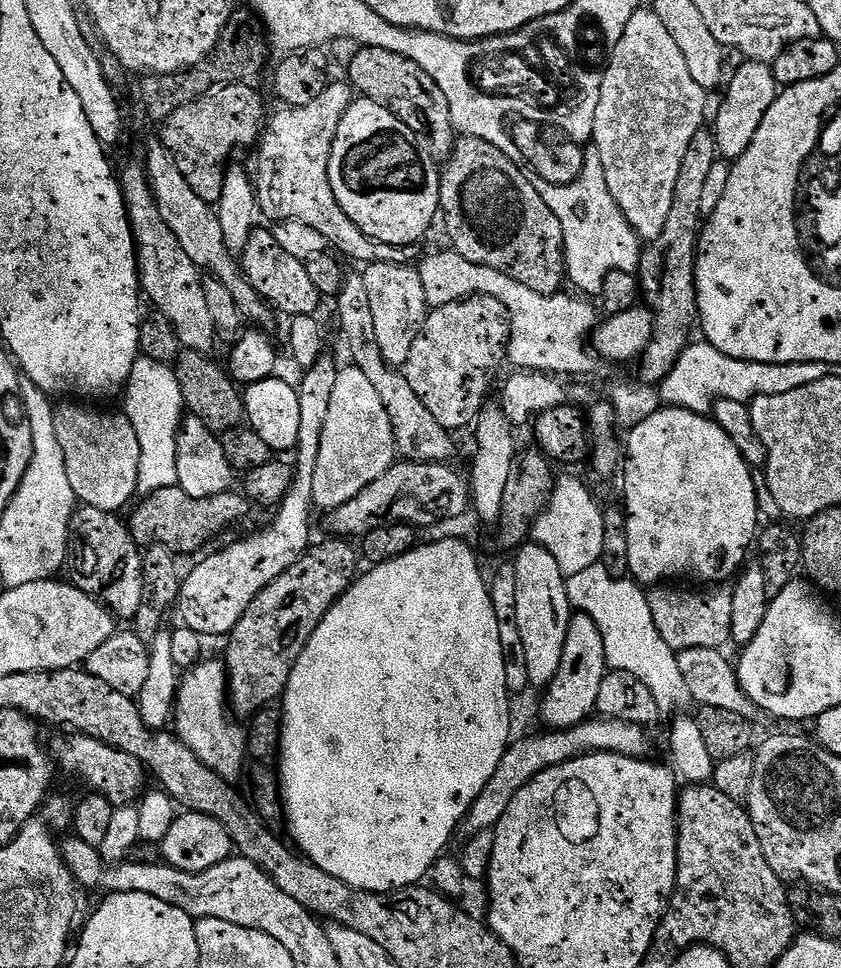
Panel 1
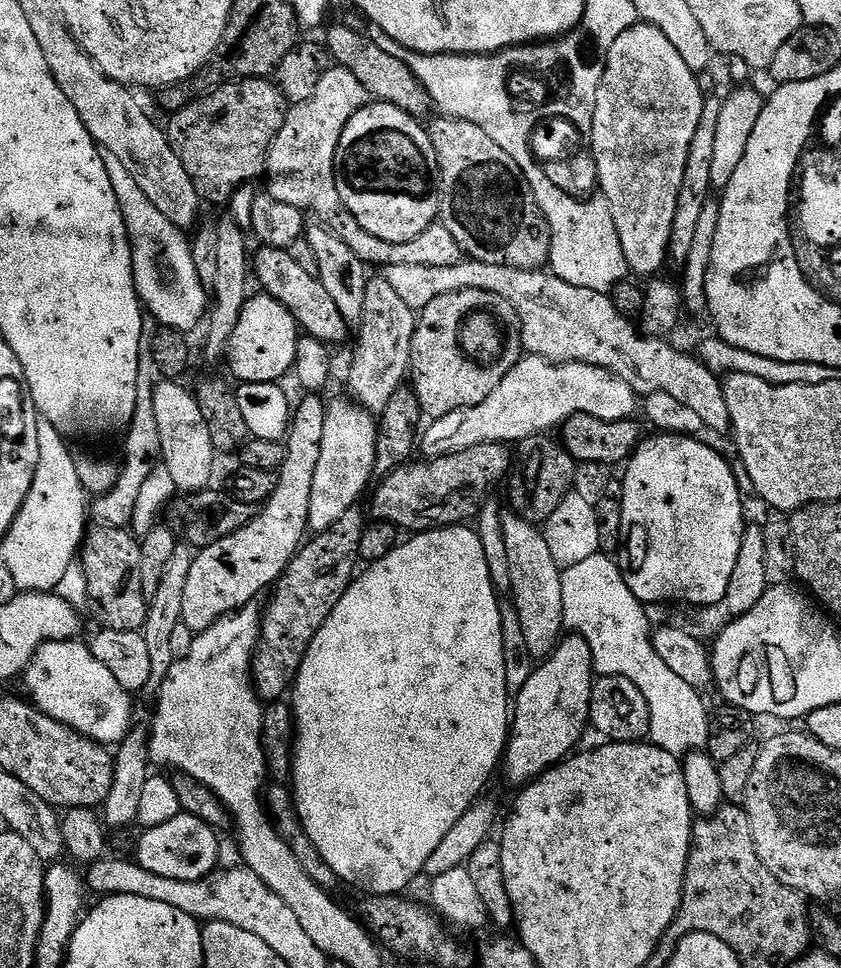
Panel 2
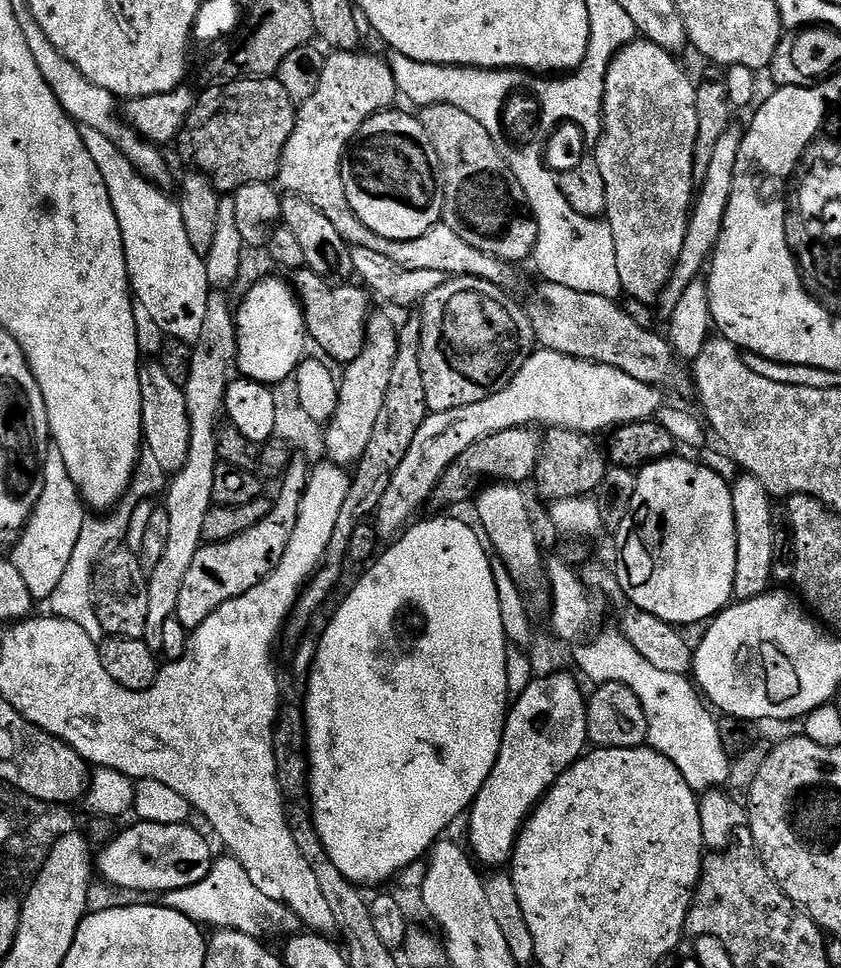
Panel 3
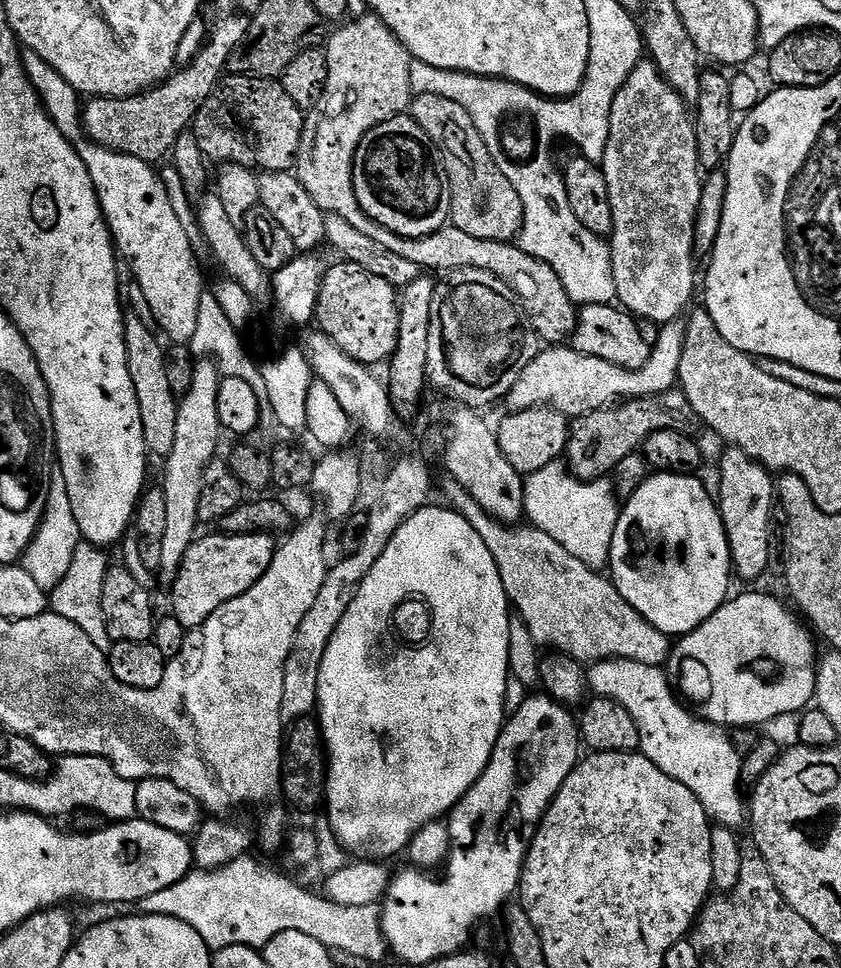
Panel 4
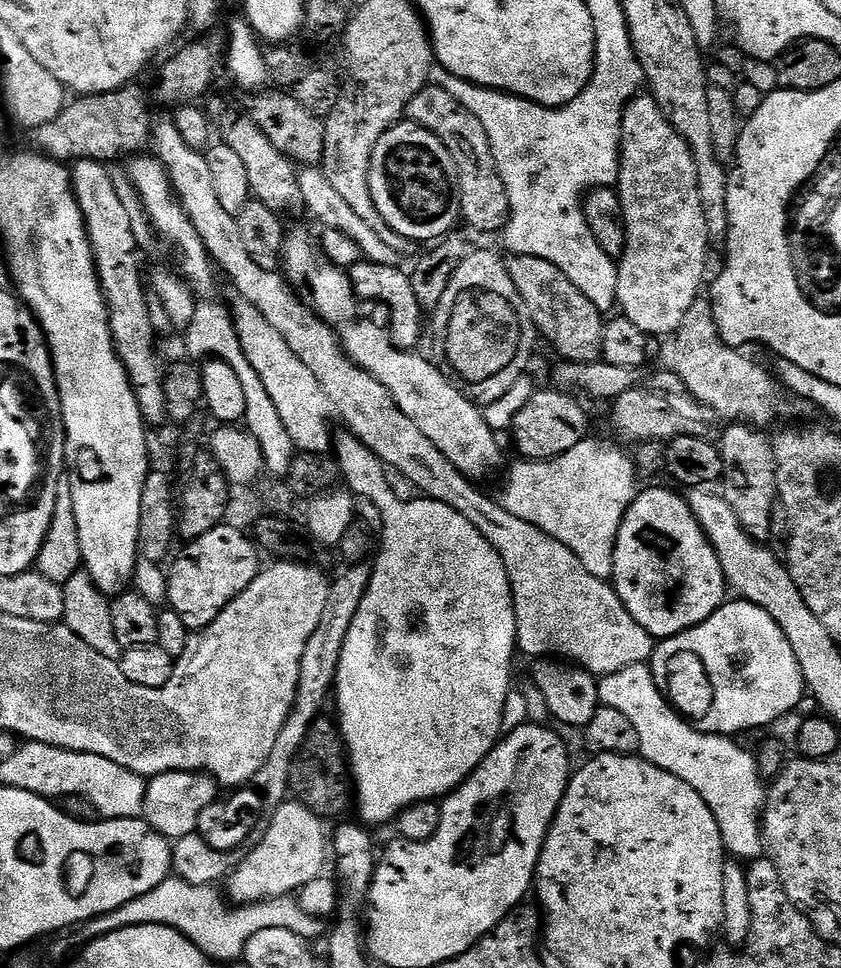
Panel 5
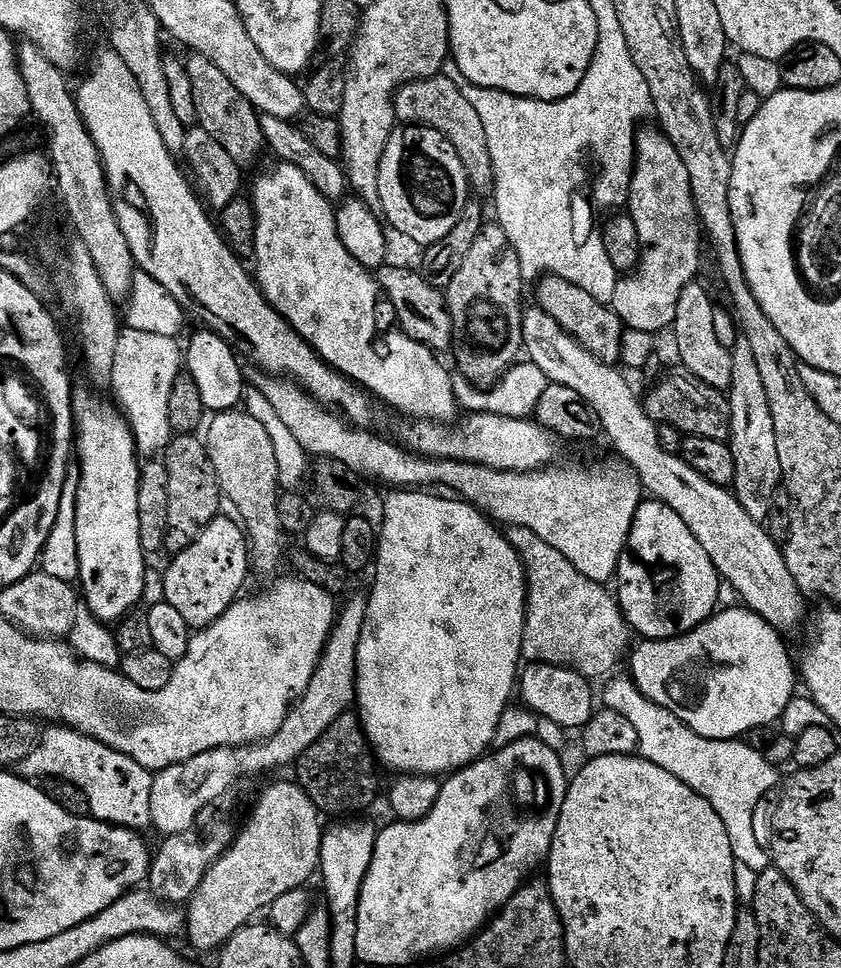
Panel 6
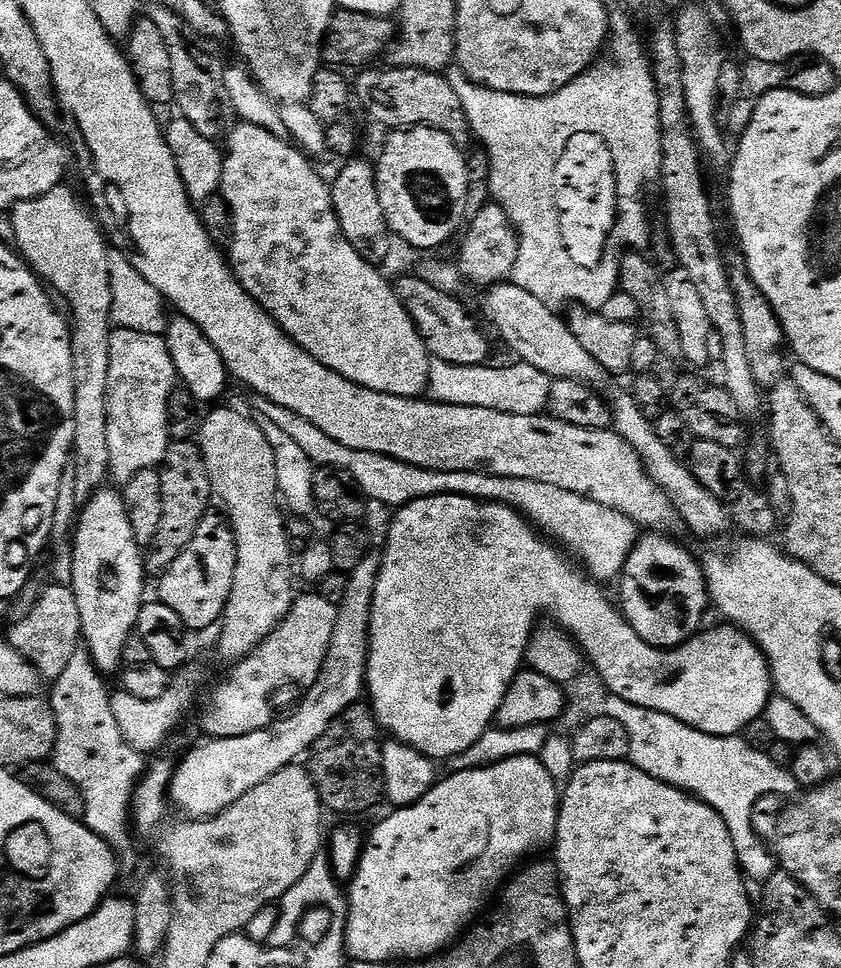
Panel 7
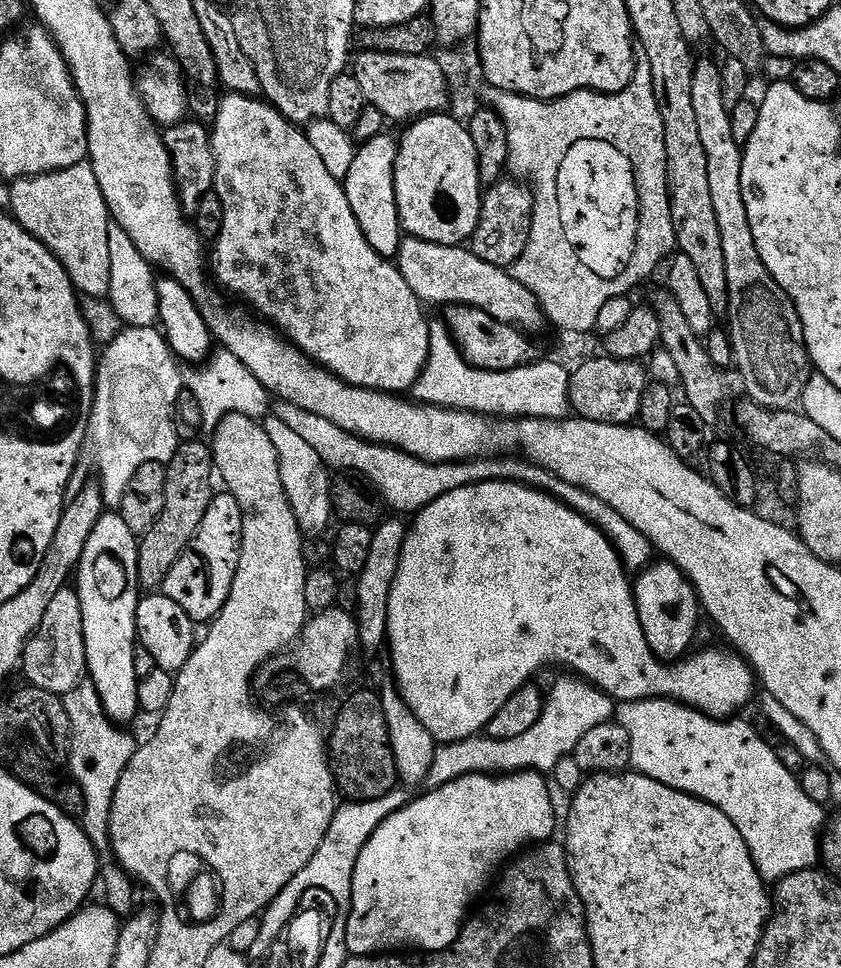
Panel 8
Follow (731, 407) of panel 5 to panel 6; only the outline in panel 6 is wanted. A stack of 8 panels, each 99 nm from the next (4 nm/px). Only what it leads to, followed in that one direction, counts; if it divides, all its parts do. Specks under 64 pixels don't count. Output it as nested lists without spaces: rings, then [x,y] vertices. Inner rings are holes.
[[[694,282],[686,286],[678,298],[678,310],[670,332],[676,335],[676,352],[684,363],[681,364],[683,371],[694,374],[694,378],[706,382],[706,386],[727,390],[732,373],[732,354],[722,346],[722,342],[718,342],[718,334],[714,334],[714,314],[717,311],[717,305],[712,305],[711,294],[700,282]]]

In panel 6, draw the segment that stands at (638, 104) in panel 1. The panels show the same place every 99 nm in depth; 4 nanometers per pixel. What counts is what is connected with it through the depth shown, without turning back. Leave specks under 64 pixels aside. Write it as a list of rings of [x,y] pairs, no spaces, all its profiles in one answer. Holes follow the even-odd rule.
[[[644,126],[636,133],[636,163],[632,166],[632,181],[630,182],[630,190],[626,197],[627,215],[631,216],[634,227],[638,229],[638,242],[640,243],[640,265],[637,266],[635,272],[625,275],[623,278],[617,279],[616,289],[614,290],[614,298],[610,305],[613,312],[618,314],[618,318],[623,322],[625,328],[633,328],[634,330],[646,330],[653,334],[660,334],[660,331],[671,329],[676,311],[678,310],[678,298],[682,296],[682,290],[686,290],[686,286],[690,286],[697,279],[696,276],[700,272],[700,248],[702,252],[702,229],[699,221],[696,219],[696,207],[694,206],[694,198],[690,190],[690,174],[686,171],[686,165],[682,162],[682,154],[678,154],[678,150],[674,150],[674,146],[668,140],[668,136],[661,132],[659,127]]]

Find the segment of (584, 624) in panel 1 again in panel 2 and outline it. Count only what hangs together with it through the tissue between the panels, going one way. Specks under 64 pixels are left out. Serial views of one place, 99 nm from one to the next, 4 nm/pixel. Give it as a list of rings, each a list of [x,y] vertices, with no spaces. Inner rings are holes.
[[[573,634],[565,635],[551,656],[530,674],[526,686],[514,697],[514,715],[510,720],[508,747],[502,761],[502,772],[508,775],[510,783],[523,786],[573,755],[577,747],[575,744],[584,736],[584,727],[587,729],[590,724],[588,715],[593,683],[591,650],[586,638]]]

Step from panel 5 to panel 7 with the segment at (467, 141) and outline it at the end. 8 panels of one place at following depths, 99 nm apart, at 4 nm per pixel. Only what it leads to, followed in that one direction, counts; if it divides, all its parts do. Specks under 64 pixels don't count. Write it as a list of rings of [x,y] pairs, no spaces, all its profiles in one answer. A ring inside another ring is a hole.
[[[384,66],[381,72],[364,70],[354,80],[354,96],[357,101],[364,103],[364,108],[380,124],[385,124],[388,130],[403,130],[405,128],[433,128],[445,132],[448,137],[457,142],[469,139],[470,129],[466,110],[462,106],[462,98],[454,94],[454,86],[450,86],[447,75],[438,72],[427,72],[421,68],[393,68]]]

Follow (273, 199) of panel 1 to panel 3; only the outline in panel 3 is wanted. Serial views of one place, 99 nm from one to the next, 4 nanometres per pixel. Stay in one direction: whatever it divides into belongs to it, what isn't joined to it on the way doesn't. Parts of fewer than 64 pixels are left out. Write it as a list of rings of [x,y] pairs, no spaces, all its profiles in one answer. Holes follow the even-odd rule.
[[[336,50],[331,53],[332,56],[329,55],[325,59],[322,82],[318,82],[318,90],[314,90],[314,94],[310,94],[310,98],[297,107],[294,134],[290,134],[290,142],[286,142],[286,150],[280,159],[279,187],[285,193],[301,196],[303,200],[309,200],[311,204],[318,206],[318,210],[322,210],[322,214],[326,214],[326,218],[330,218],[330,222],[334,222],[338,234],[342,234],[342,238],[348,245],[374,250],[374,253],[382,254],[382,258],[390,258],[391,261],[399,264],[405,270],[414,268],[438,270],[448,278],[477,276],[480,280],[489,280],[501,286],[508,286],[508,283],[516,276],[515,270],[512,269],[515,267],[507,259],[478,250],[470,242],[458,238],[458,234],[454,234],[454,230],[450,230],[450,226],[446,223],[436,224],[426,234],[422,234],[422,238],[387,240],[374,234],[374,230],[367,228],[358,218],[358,214],[354,214],[354,210],[346,198],[346,186],[342,186],[344,153],[369,118],[378,115],[379,112],[391,109],[395,105],[392,103],[398,100],[394,74],[387,59],[383,55],[381,57],[363,56],[362,53],[363,51],[360,50],[354,52]]]

